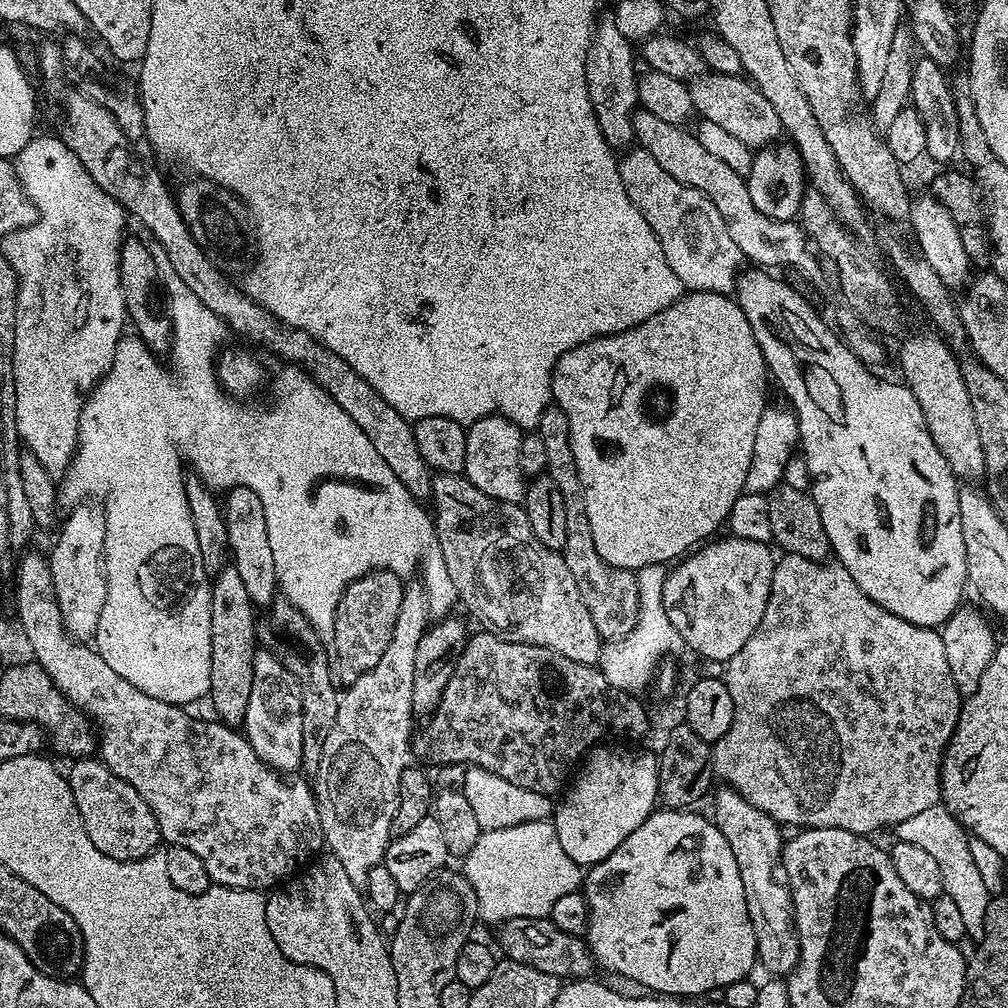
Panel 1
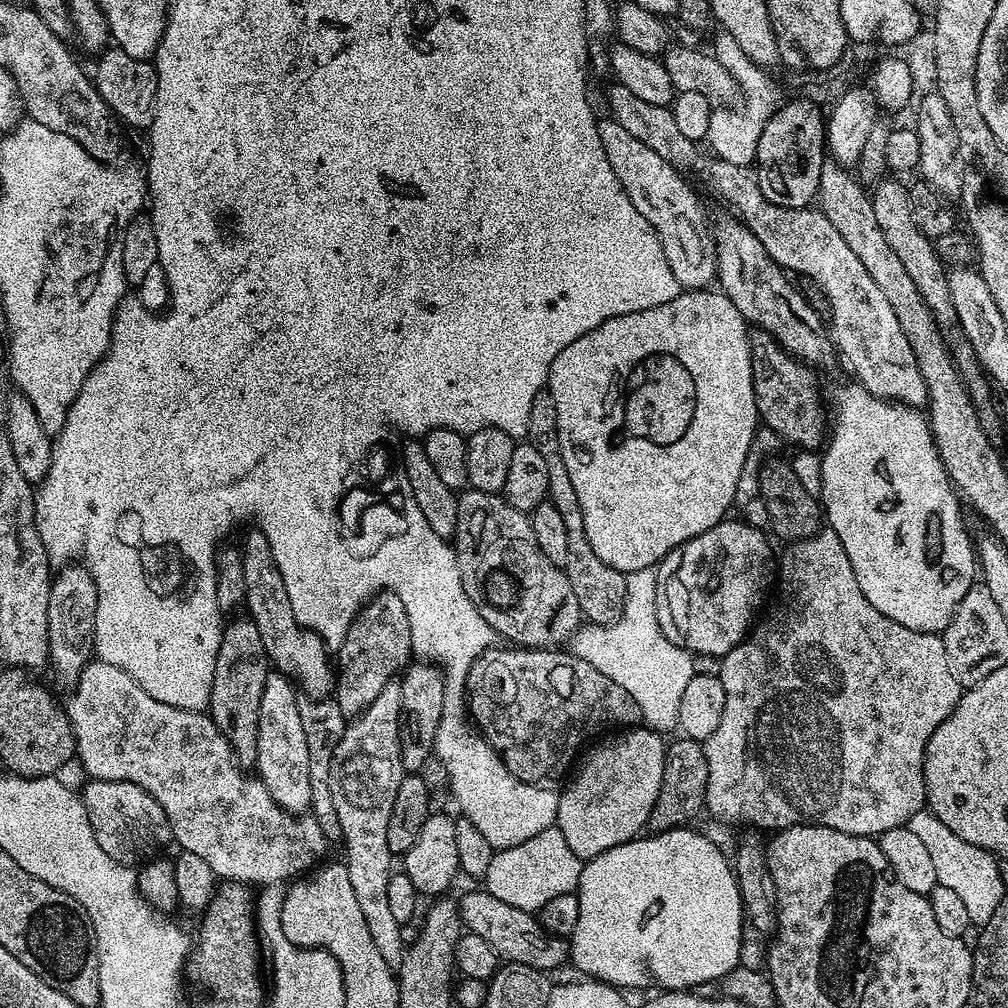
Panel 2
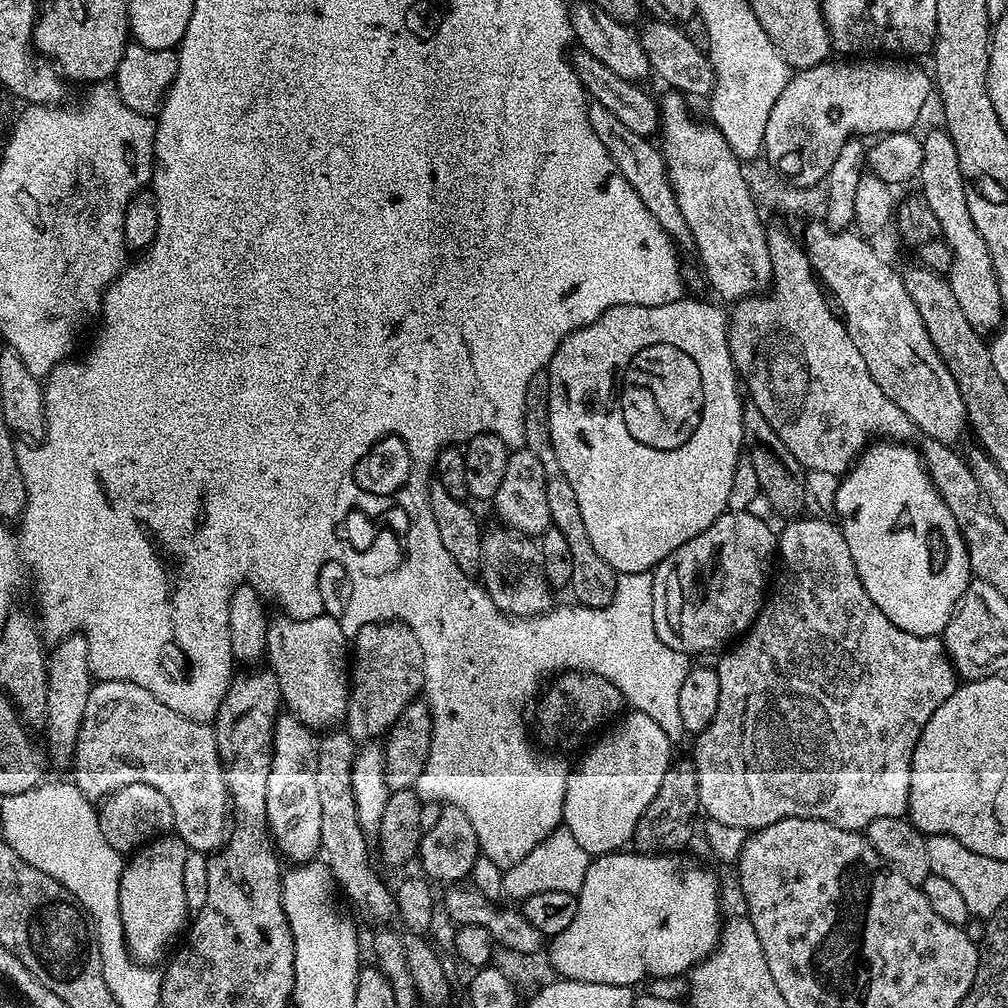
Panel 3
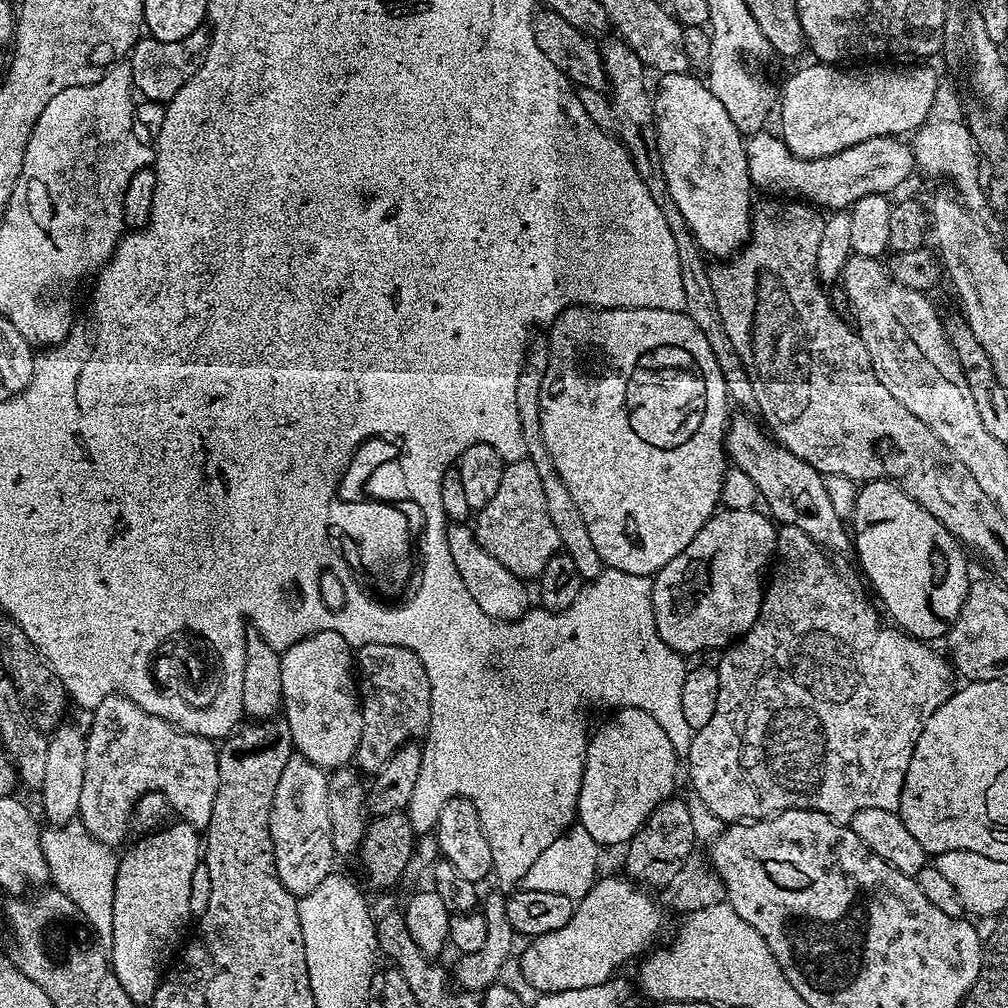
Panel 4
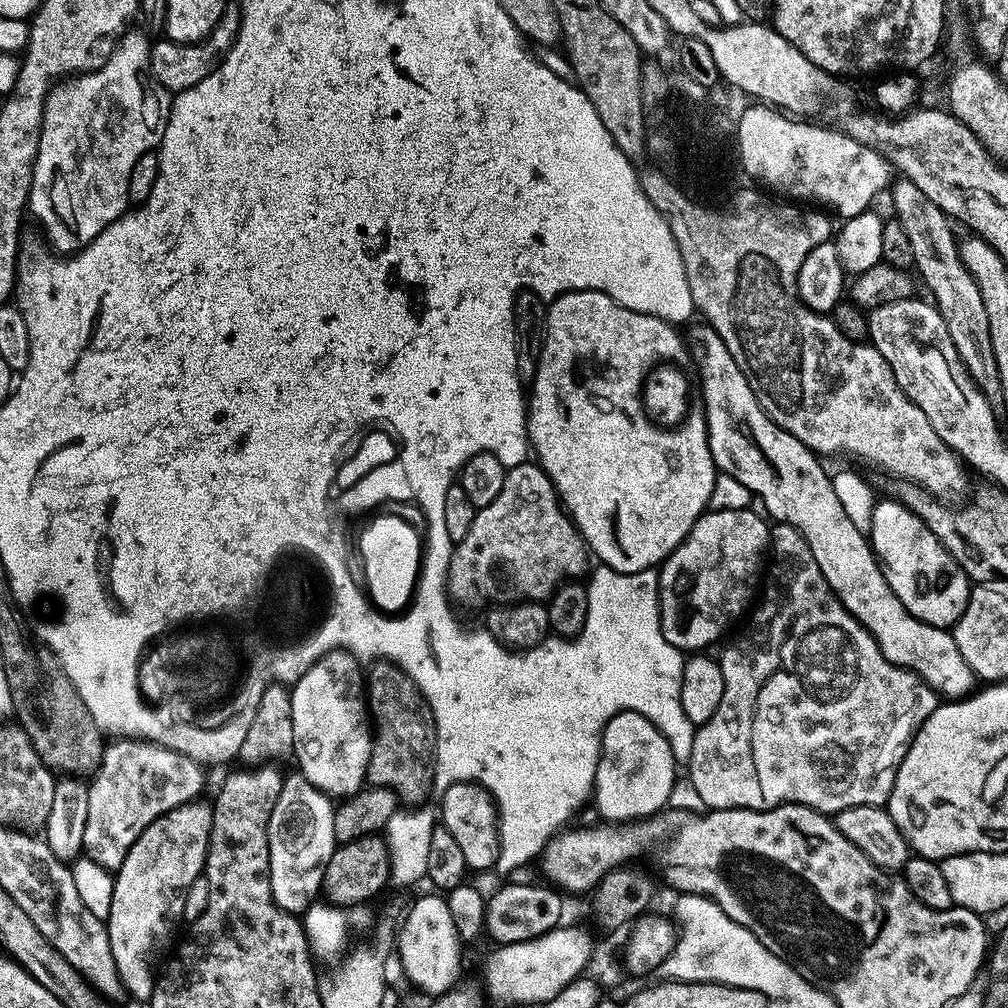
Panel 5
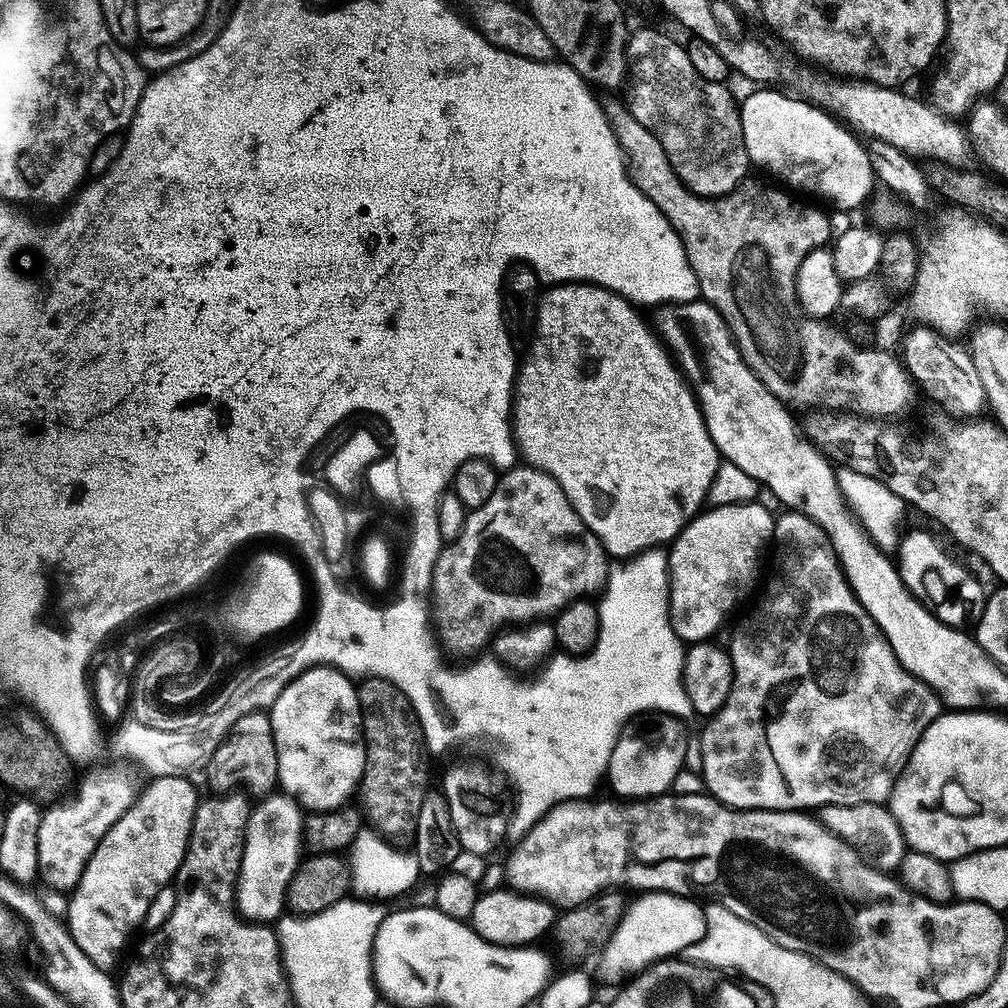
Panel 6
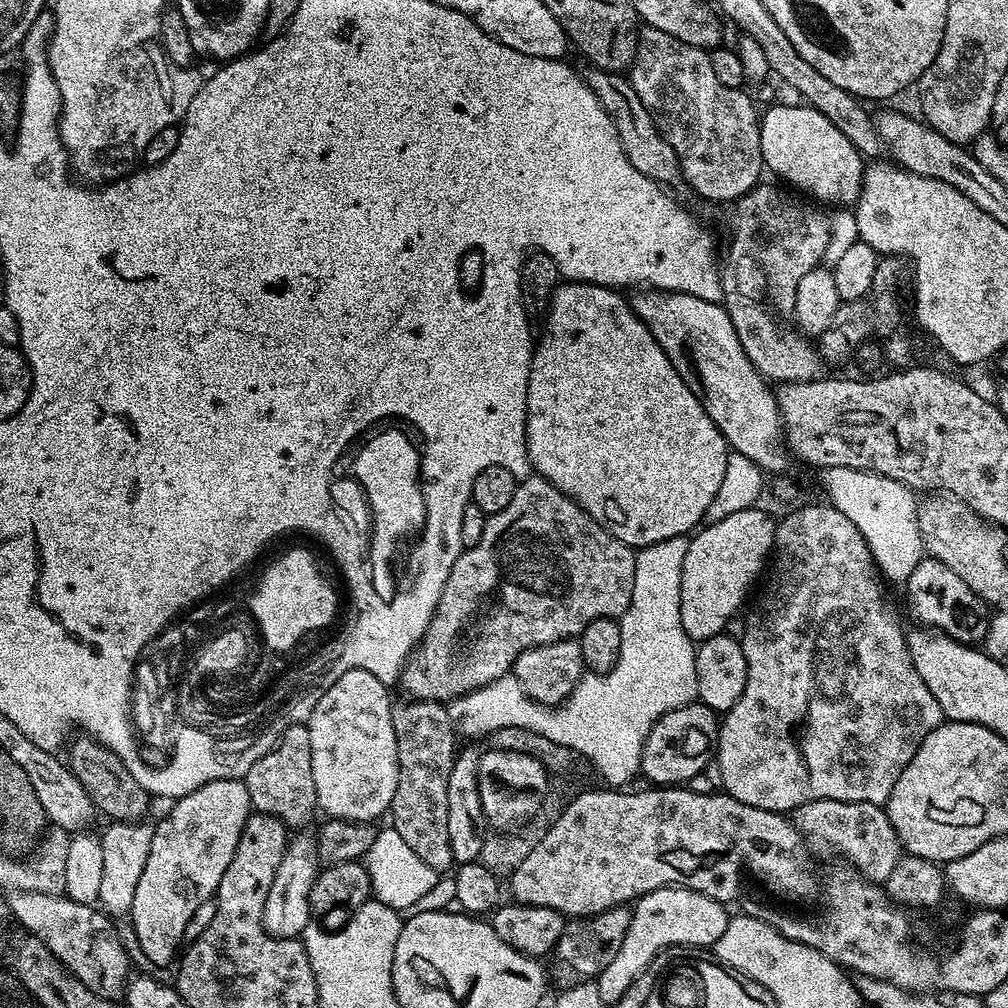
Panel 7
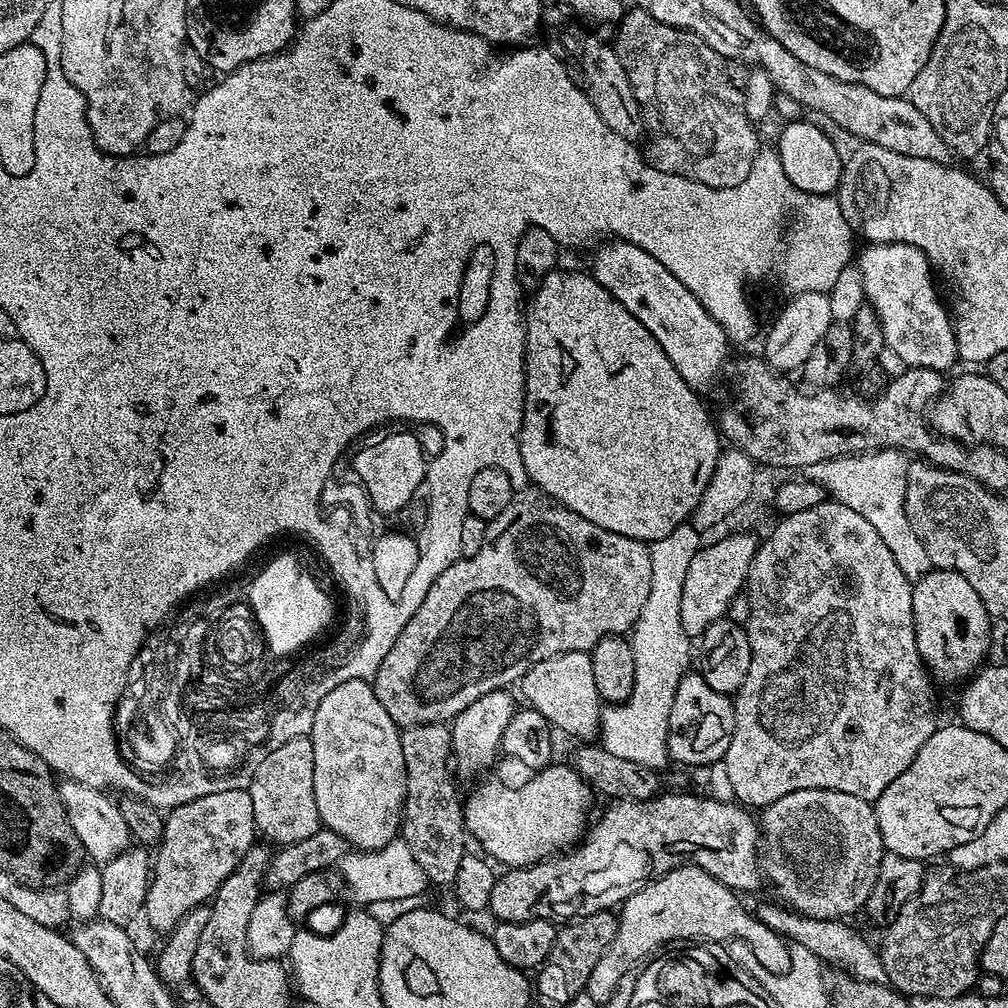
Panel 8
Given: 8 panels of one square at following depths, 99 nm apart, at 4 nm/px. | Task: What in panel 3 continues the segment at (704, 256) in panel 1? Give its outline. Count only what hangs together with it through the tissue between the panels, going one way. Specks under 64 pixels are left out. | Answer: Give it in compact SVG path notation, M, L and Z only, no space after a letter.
M591 101L588 106L587 117L590 119L590 126L593 127L594 134L601 139L602 146L606 147L606 152L610 154L610 158L613 158L619 172L637 191L646 208L650 210L650 214L655 216L658 224L666 230L677 245L689 245L691 243L691 231L685 224L684 216L682 216L675 200L661 149L651 139L635 134L634 130L627 129L601 103Z

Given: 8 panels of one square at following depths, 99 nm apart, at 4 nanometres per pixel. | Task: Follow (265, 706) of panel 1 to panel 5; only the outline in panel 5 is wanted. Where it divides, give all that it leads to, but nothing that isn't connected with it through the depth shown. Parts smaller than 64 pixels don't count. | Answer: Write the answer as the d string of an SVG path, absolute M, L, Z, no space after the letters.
M290 774L284 776L282 794L278 794L278 802L274 802L274 810L268 823L268 873L270 874L270 890L274 894L274 902L283 912L303 914L311 904L317 903L324 886L324 875L327 863L337 850L336 835L334 834L333 801L324 793L319 792L302 775Z

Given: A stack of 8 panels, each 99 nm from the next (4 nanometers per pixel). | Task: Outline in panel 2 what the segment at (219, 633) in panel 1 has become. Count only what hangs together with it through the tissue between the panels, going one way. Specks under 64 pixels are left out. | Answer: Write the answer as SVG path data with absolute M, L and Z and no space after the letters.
M240 614L237 620L229 619L223 625L206 708L220 733L228 739L236 763L244 770L251 769L256 762L258 706L262 706L262 690L266 690L269 671L270 661L266 646L262 646L262 638L258 635L258 626L254 626L254 622L244 614Z

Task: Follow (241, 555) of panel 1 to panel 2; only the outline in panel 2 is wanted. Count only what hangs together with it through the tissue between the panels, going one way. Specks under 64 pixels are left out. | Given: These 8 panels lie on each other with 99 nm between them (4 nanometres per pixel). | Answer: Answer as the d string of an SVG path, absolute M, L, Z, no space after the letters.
M253 530L242 543L242 551L246 578L243 607L248 619L254 622L254 626L258 626L258 635L262 638L262 646L266 646L269 661L275 671L291 678L307 695L313 698L327 697L334 688L333 657L318 633L302 627L295 620L291 612L290 594L282 582L282 574L272 557L266 534Z

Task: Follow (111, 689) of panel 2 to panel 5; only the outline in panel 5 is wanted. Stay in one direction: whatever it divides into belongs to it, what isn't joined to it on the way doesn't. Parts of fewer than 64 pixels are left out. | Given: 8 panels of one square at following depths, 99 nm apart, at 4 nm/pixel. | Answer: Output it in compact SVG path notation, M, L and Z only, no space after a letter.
M113 739L111 743L105 747L102 758L100 759L100 764L95 768L94 775L91 777L93 780L90 780L90 783L88 784L89 809L87 811L85 833L82 836L83 855L87 857L87 859L96 860L103 864L109 862L108 860L113 860L113 863L119 864L124 858L126 858L126 854L130 850L132 843L139 838L139 835L142 834L142 832L146 830L152 822L160 816L163 816L165 812L170 812L176 807L181 807L184 804L190 804L200 796L199 792L204 788L204 772L200 768L203 767L201 767L197 761L192 760L188 756L182 755L180 752L176 752L169 746L165 746L163 743L152 743L148 740L142 739Z

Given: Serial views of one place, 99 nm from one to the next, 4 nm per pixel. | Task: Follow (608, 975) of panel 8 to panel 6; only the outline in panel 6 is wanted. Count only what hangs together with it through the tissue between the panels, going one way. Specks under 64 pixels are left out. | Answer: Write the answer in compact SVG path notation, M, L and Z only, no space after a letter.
M645 892L637 897L629 903L624 921L606 942L606 948L612 951L612 976L620 981L635 977L661 960L679 957L705 931L703 913L696 908L693 899L674 896L670 892Z

